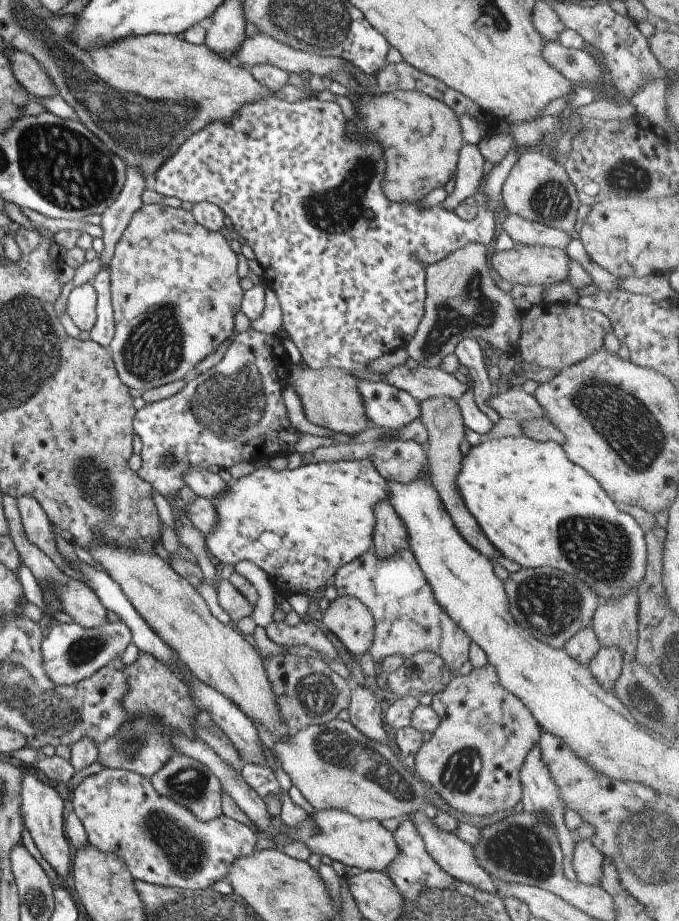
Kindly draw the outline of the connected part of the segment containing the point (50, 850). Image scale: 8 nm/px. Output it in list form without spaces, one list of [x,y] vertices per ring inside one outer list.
[[[23,769],[20,784],[21,814],[23,826],[27,829],[41,858],[48,869],[64,878],[69,874],[72,864],[72,849],[64,832],[61,798],[53,786],[35,778],[36,771]]]

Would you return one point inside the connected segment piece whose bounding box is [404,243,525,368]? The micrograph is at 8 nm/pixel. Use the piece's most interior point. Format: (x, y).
(461, 300)

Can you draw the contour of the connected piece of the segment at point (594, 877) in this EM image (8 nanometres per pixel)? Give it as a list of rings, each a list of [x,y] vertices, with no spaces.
[[[589,839],[575,840],[572,852],[572,867],[576,880],[586,885],[601,883],[603,855]]]

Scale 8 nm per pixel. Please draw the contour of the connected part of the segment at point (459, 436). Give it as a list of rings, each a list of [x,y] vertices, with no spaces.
[[[433,397],[420,401],[418,405],[420,406],[420,420],[428,436],[426,470],[430,483],[437,491],[445,512],[448,513],[459,536],[461,536],[473,550],[476,550],[481,556],[489,560],[491,556],[495,556],[498,553],[494,549],[494,546],[487,540],[487,537],[482,533],[480,526],[470,515],[467,507],[463,504],[456,485],[456,476],[460,471],[462,461],[459,444],[463,442],[463,430],[465,430],[466,427],[460,415],[460,408],[456,400],[451,397]]]

